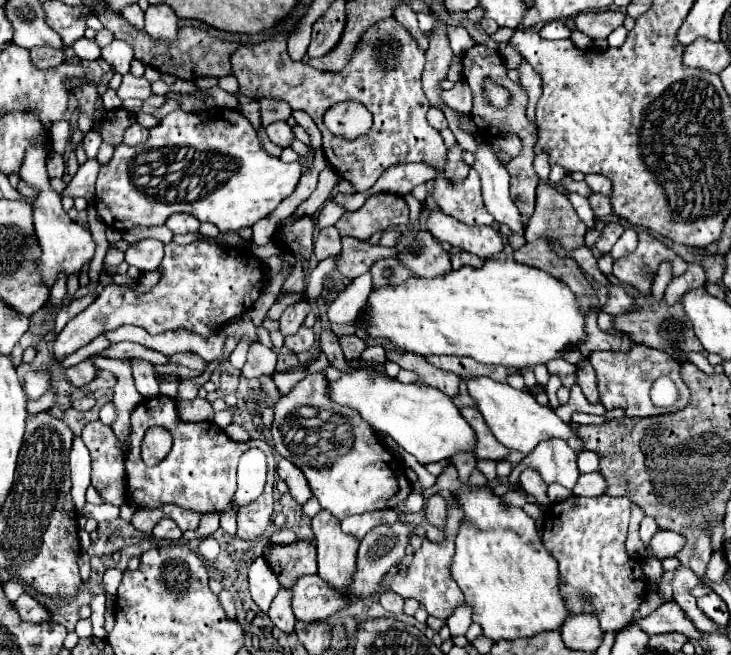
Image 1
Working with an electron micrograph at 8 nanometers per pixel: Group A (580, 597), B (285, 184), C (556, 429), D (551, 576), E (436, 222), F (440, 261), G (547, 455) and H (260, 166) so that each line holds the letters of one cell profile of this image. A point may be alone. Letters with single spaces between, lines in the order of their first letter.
A
B H
C
D
E
F
G

